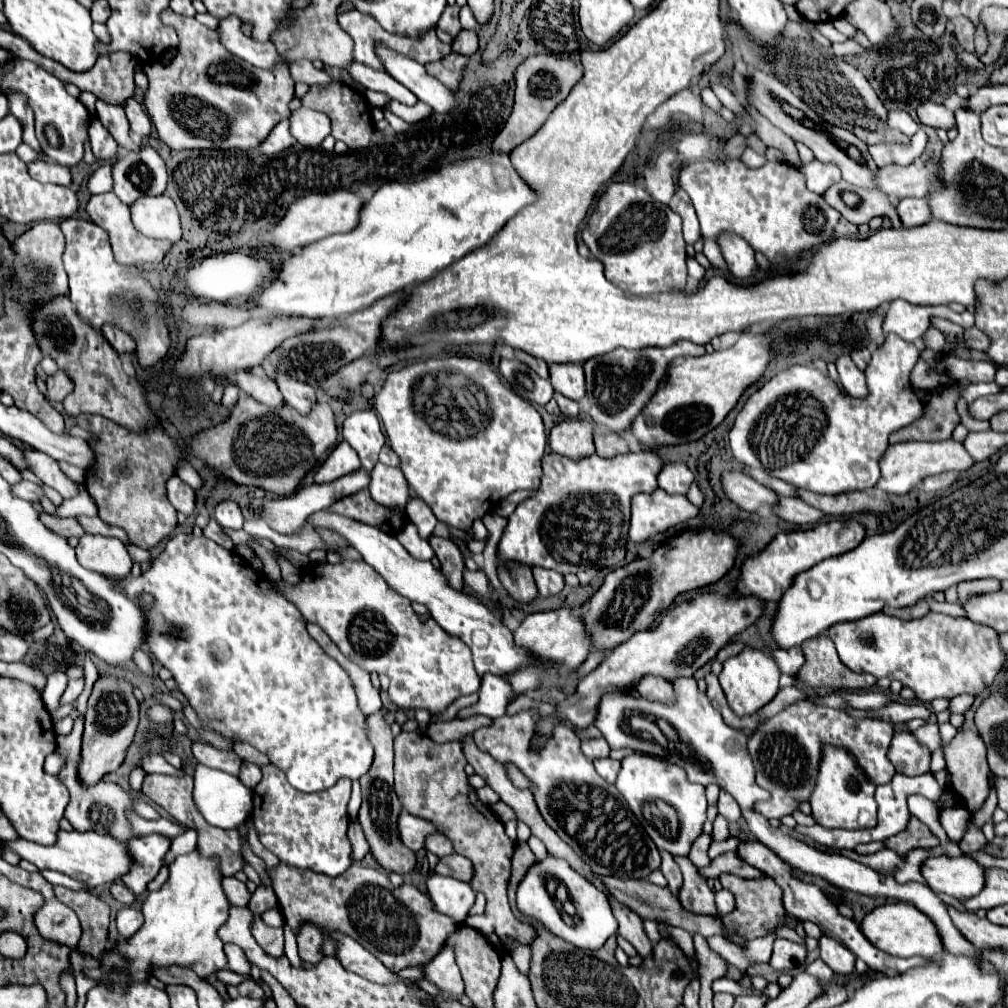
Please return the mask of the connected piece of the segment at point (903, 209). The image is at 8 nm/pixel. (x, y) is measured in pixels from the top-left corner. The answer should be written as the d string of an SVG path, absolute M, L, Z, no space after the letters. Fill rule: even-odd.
M901 199L897 213L903 227L917 227L929 221L929 207L925 199Z

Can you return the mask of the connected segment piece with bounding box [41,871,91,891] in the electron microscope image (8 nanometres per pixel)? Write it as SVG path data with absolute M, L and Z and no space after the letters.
M41 871L41 875L51 883L51 885L63 885L63 887L67 887L67 889L75 889L75 891L91 891L91 887L89 885L85 885L85 883L81 883L81 881L75 881L75 879L71 879L71 877L67 877L67 875L61 875L61 873L57 873L57 871Z

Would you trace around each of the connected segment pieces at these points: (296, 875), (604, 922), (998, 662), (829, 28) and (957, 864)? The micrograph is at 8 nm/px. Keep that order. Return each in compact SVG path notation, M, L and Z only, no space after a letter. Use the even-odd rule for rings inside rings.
M279 861L275 869L267 869L267 875L279 909L293 931L297 931L305 919L317 927L343 931L395 973L431 963L445 947L445 939L457 929L453 919L433 911L431 899L417 887L407 883L393 887L387 873L361 867L359 863L353 863L341 877L327 877Z
M547 857L529 869L517 889L517 905L527 919L541 923L557 937L581 949L599 949L617 933L617 919L611 913L605 893L575 873L567 861L557 857Z
M933 611L923 619L913 621L877 613L857 619L857 623L837 623L837 627L829 627L827 635L835 643L841 661L851 671L871 673L877 679L897 679L905 687L911 687L917 693L917 699L925 703L939 699L941 693L951 693L951 697L961 693L979 695L993 683L1005 663L1005 653L991 627Z
M832 21L816 23L816 29L832 43L841 43L847 40L845 35L835 29Z
M931 857L921 873L935 893L945 893L959 901L977 895L985 887L985 867L971 857Z

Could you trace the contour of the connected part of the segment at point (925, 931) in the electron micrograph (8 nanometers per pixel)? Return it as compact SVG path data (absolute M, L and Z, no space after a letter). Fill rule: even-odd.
M899 901L899 903L887 903L883 907L877 907L873 913L869 913L863 919L861 931L875 947L895 957L919 955L925 959L935 959L937 955L943 953L941 935L937 935L935 923L923 911L917 911L917 907L913 907L911 903Z

